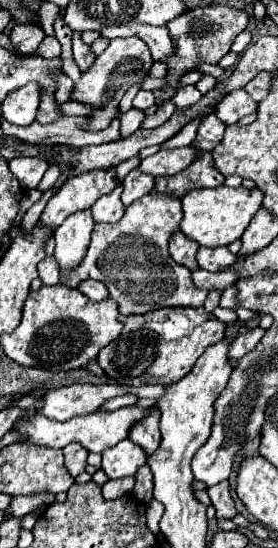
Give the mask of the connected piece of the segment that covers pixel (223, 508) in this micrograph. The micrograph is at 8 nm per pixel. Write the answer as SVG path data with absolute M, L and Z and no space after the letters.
M221 482L219 486L211 486L209 492L209 498L211 498L211 504L213 508L217 510L217 518L221 520L231 520L237 516L237 510L235 510L235 504L233 504L233 498L229 494L229 482Z

